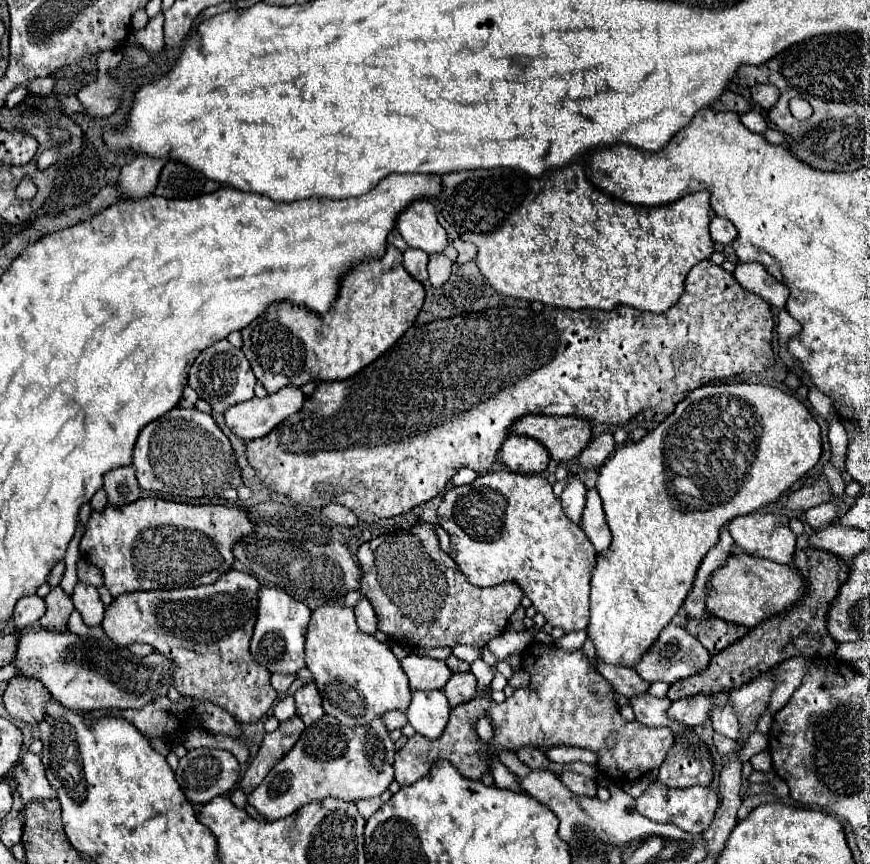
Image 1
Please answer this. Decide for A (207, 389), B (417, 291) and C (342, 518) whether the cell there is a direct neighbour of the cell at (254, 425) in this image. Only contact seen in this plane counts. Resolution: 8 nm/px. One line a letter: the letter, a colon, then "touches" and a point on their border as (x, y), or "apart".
A: touches (237, 402)
B: touches (285, 386)
C: apart

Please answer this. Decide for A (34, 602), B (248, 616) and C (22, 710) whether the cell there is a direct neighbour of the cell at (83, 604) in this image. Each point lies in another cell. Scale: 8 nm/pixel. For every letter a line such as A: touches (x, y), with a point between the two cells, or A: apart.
A: apart
B: touches (103, 616)
C: apart

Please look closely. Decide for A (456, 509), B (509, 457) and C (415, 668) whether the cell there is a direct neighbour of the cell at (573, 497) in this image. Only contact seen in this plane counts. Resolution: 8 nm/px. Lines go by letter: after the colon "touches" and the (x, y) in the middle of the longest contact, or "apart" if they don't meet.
A: touches (565, 514)
B: apart
C: apart

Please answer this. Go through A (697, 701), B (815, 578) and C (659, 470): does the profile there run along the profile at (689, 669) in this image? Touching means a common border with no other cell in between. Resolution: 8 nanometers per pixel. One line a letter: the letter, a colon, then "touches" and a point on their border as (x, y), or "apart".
A: apart
B: touches (693, 674)
C: touches (652, 644)

